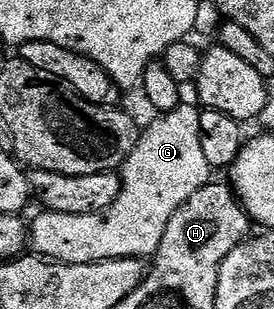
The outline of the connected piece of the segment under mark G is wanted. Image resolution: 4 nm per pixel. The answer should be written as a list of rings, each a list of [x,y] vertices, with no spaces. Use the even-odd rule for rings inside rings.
[[[190,102],[180,104],[177,110],[164,112],[148,128],[142,129],[133,154],[123,163],[121,175],[123,190],[117,202],[104,212],[97,214],[61,214],[60,212],[40,211],[40,216],[29,224],[29,240],[38,255],[57,260],[61,264],[95,264],[99,260],[133,260],[154,257],[161,246],[162,236],[166,233],[170,219],[183,204],[189,202],[197,191],[212,179],[213,169],[205,162],[201,150],[200,109]]]

